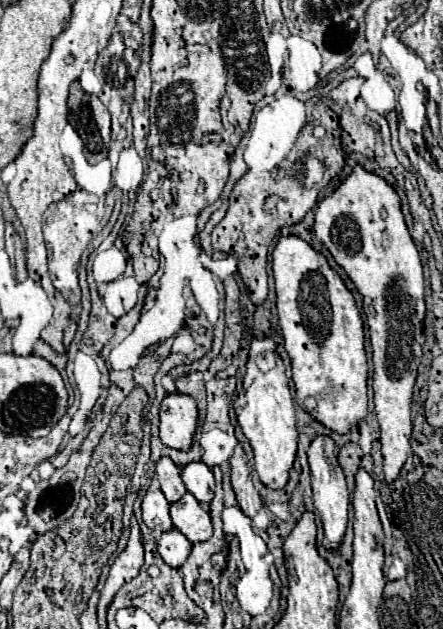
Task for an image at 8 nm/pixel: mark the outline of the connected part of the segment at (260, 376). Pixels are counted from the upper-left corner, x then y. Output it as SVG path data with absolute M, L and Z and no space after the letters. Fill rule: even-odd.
M254 338L250 344L250 356L246 364L246 376L244 376L244 394L240 400L234 402L238 424L242 426L244 436L250 440L254 450L254 462L256 472L260 480L268 488L284 488L288 482L288 472L296 458L296 444L298 444L298 430L296 430L296 414L294 414L294 402L288 388L288 378L284 372L284 362L276 354L276 344L272 338ZM260 354L274 354L276 366L272 370L260 370L256 364L256 358Z

